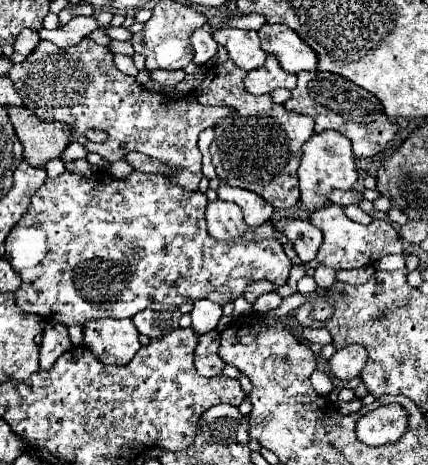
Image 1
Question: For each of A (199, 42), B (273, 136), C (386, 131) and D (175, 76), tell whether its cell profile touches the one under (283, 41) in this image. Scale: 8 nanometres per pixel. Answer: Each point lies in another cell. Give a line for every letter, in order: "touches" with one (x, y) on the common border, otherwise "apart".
A: apart
B: apart
C: touches (307, 71)
D: apart

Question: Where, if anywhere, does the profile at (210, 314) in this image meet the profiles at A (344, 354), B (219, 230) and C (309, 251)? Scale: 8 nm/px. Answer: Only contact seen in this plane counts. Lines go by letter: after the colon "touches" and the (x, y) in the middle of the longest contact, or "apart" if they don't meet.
A: apart
B: apart
C: apart

